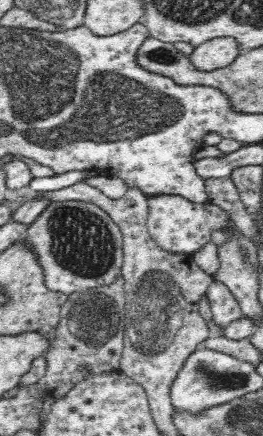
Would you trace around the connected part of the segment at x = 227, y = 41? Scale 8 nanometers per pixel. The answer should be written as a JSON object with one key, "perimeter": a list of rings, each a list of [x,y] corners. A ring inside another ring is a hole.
{"perimeter":[[[227,36],[203,42],[189,56],[197,69],[211,71],[232,64],[242,52],[240,43],[234,37]]]}

